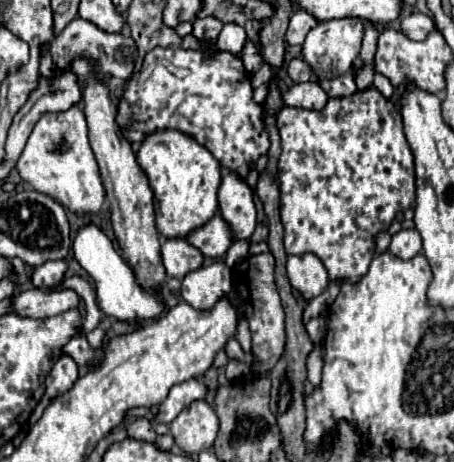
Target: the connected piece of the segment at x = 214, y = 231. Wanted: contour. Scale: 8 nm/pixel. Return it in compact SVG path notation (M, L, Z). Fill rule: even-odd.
M216 214L202 228L196 228L192 234L188 234L186 240L194 244L194 248L198 248L204 256L220 258L226 256L232 244L232 234L228 230L228 224L220 218L220 214Z

